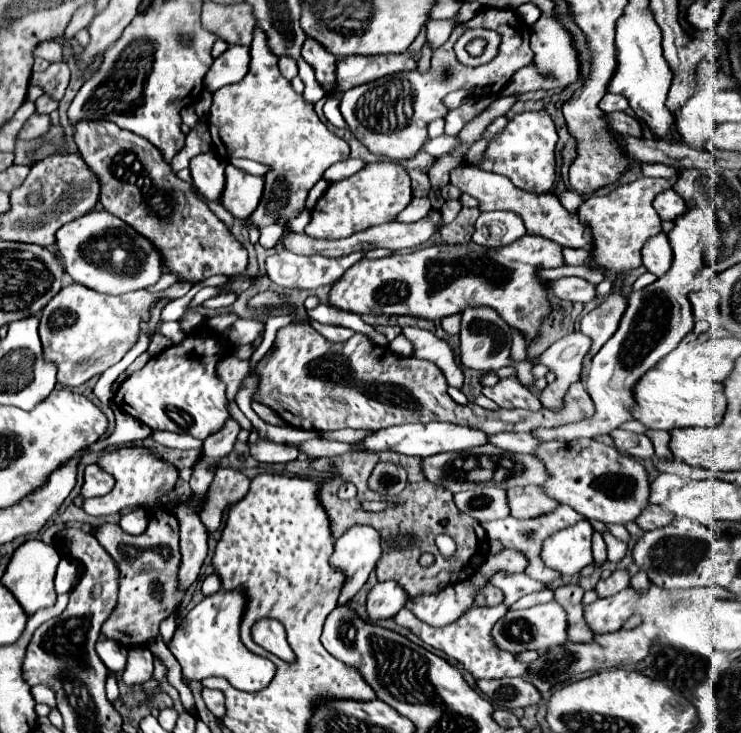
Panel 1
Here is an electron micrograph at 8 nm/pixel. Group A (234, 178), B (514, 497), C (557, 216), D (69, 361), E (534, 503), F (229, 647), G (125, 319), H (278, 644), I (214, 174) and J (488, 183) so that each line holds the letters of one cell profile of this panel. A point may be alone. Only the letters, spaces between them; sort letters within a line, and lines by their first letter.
A
B E
C J
D G
F
H
I

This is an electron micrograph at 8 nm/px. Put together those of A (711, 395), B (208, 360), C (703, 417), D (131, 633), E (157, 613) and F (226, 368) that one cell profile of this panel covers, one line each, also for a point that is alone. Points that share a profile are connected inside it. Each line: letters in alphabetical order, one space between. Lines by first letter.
A C
B
D E
F

